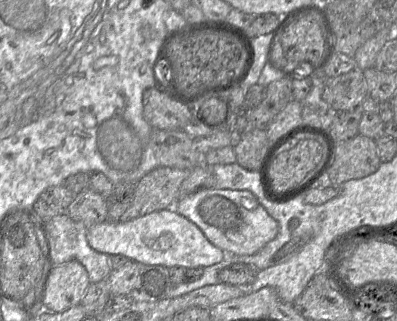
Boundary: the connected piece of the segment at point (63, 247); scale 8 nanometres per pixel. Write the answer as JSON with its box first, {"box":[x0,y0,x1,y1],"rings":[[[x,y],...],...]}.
{"box":[43,213,111,284],"rings":[[[67,213],[54,216],[43,222],[47,231],[50,255],[55,266],[76,260],[87,271],[90,284],[106,279],[111,272],[109,255],[93,250],[87,242],[88,225],[82,221],[72,219]]]}

